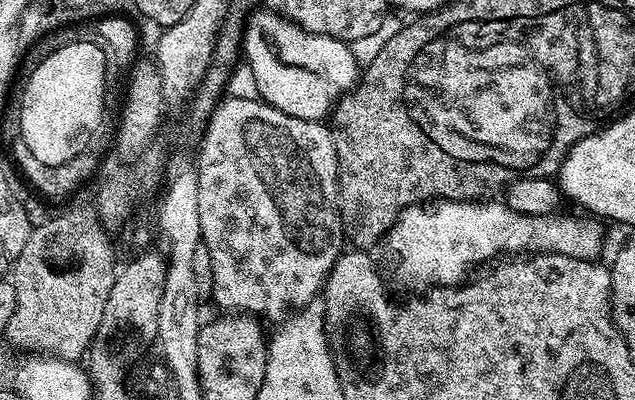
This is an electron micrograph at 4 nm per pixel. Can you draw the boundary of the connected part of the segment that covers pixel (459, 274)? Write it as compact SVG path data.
M439 198L434 202L420 202L403 209L385 237L391 264L395 267L396 282L403 288L423 288L422 290L440 286L459 286L472 275L470 272L478 264L483 264L486 260L501 255L502 252L515 252L511 254L556 252L582 260L595 260L603 248L603 228L599 225L602 223L598 219L582 220L579 216L559 216L560 214L530 216L524 212L514 212L505 202L487 203L491 202Z

